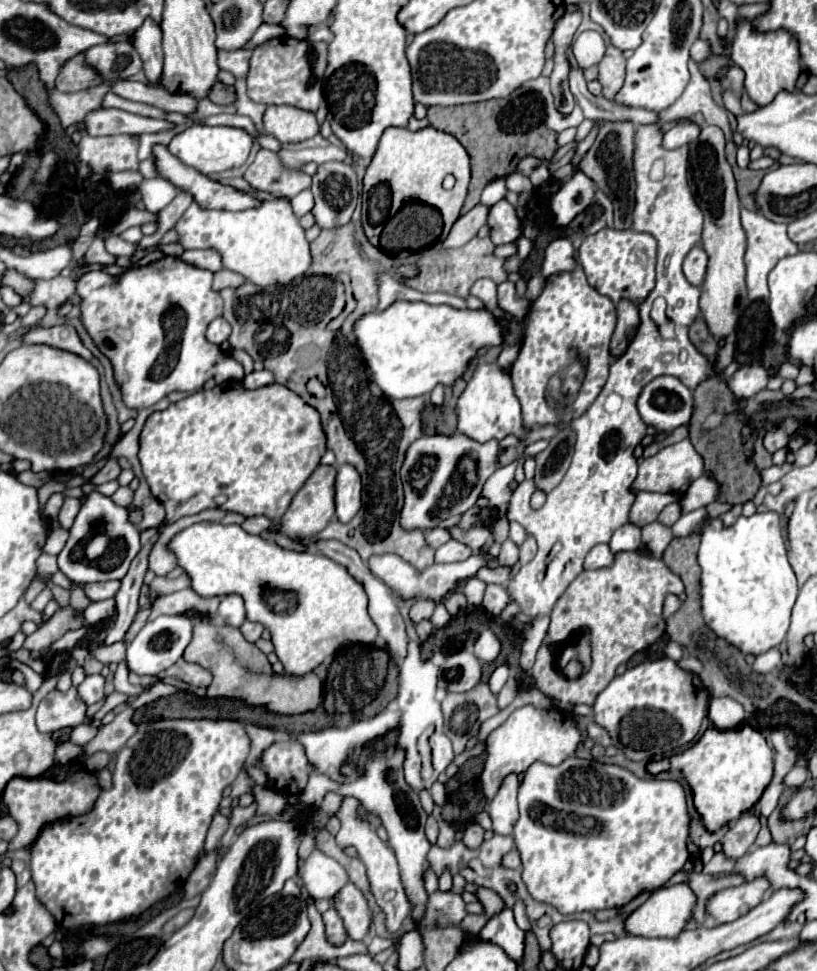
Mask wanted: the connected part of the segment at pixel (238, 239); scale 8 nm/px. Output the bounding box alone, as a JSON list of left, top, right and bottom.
[174,189,310,285]

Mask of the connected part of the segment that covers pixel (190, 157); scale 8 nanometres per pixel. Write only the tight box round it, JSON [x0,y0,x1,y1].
[168,125,252,175]

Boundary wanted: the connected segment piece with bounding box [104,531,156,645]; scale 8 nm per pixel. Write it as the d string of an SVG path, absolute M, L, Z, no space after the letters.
M144 531L144 535L142 535L142 551L132 561L130 571L122 579L122 587L116 593L118 617L116 617L114 625L110 627L110 631L108 631L108 637L104 639L106 645L122 641L128 627L134 621L134 615L138 611L138 597L140 597L140 589L142 589L142 579L144 579L146 569L148 569L148 551L150 551L150 547L154 543L156 543L156 535L150 535L148 531Z

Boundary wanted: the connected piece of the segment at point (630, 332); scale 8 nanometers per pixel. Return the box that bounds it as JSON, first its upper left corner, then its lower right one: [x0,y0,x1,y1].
[610,299,640,359]

